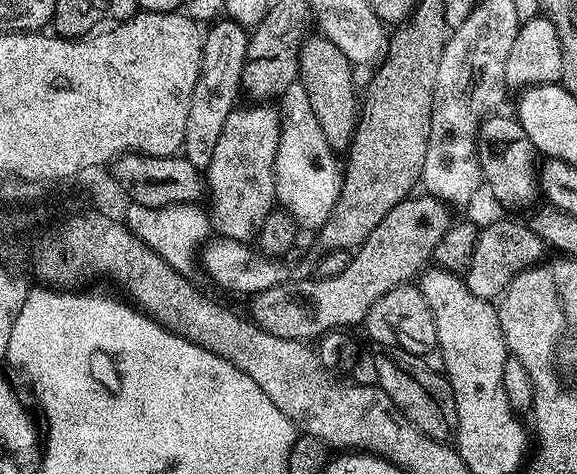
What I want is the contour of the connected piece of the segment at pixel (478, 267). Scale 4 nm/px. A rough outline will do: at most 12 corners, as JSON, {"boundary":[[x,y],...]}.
{"boundary":[[528,224],[479,230],[465,280],[474,297],[498,299],[545,246]]}

